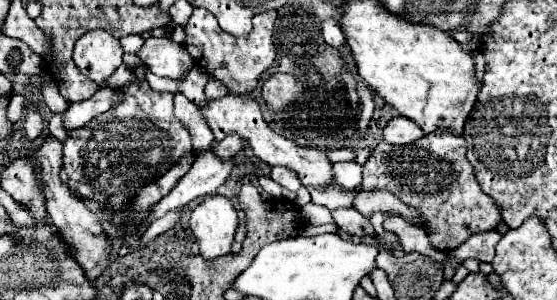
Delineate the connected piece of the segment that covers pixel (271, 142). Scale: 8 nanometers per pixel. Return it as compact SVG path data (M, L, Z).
M225 95L221 99L209 99L207 105L199 107L201 115L207 119L207 125L209 129L213 131L215 139L223 139L225 135L229 133L237 133L253 151L255 155L269 167L273 165L285 165L289 169L293 169L303 185L315 185L315 187L323 187L327 183L335 183L333 181L333 175L331 175L331 163L329 159L325 157L325 153L321 149L309 149L309 147L299 147L295 145L293 141L277 135L275 131L269 129L269 125L265 123L263 115L261 115L261 109L257 105L257 101L245 97L245 95Z

